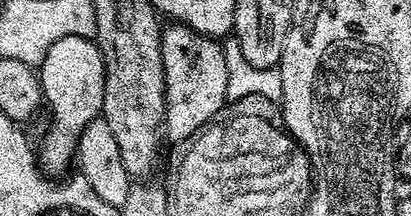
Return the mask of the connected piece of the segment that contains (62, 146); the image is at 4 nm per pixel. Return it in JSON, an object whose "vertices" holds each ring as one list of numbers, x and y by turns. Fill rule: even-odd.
{"vertices":[[61,36,61,40,49,44,45,60,37,67,37,73,43,89,46,109,51,109,51,127,44,132,43,139,37,142,37,161,44,174,63,176,68,173,67,165,70,162,72,165,75,158,75,149,81,140,81,132,85,132,88,124,102,115,105,100,105,64,98,45,92,39,81,36]]}

